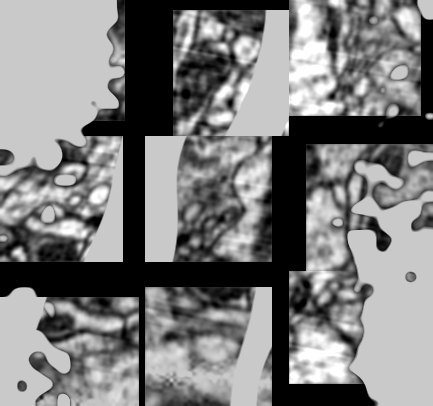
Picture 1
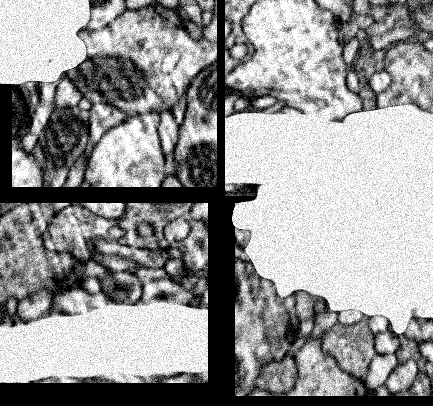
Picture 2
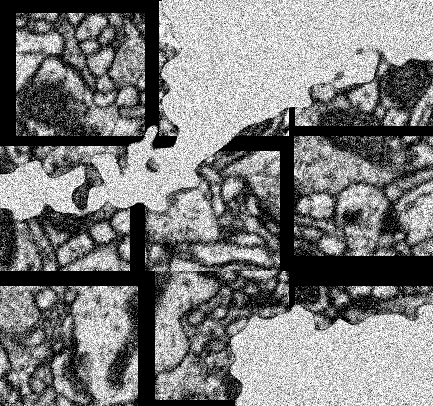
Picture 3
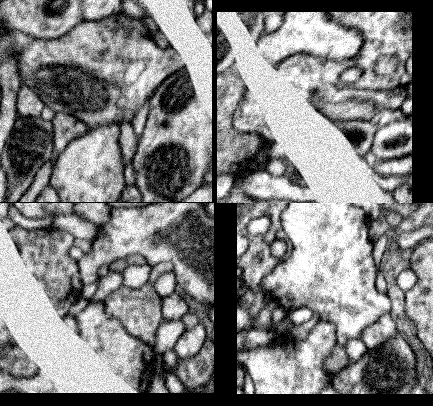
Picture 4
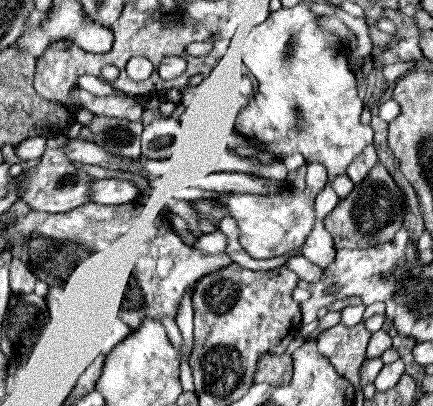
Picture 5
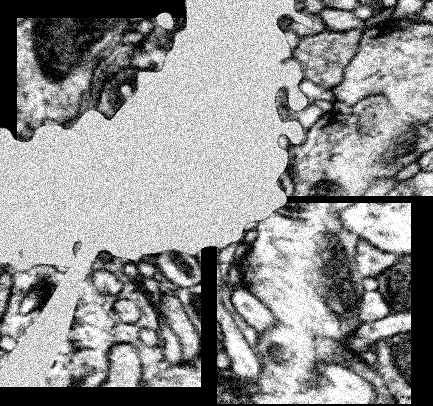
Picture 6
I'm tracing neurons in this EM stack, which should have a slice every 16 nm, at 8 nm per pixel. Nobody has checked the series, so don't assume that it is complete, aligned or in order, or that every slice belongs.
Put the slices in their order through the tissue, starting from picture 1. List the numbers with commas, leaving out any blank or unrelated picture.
1, 3, 5, 6, 4, 2

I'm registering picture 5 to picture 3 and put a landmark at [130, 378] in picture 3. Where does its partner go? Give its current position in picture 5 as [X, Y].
[277, 35]

